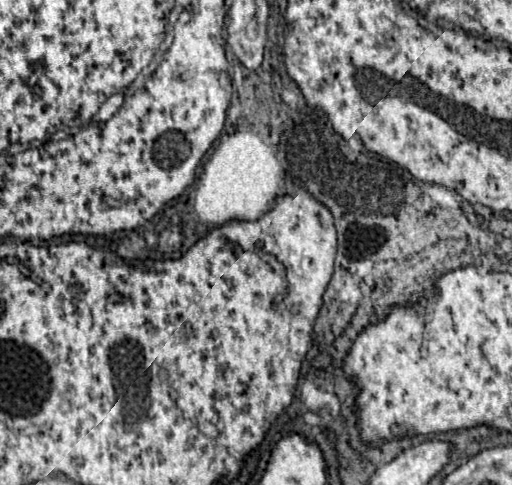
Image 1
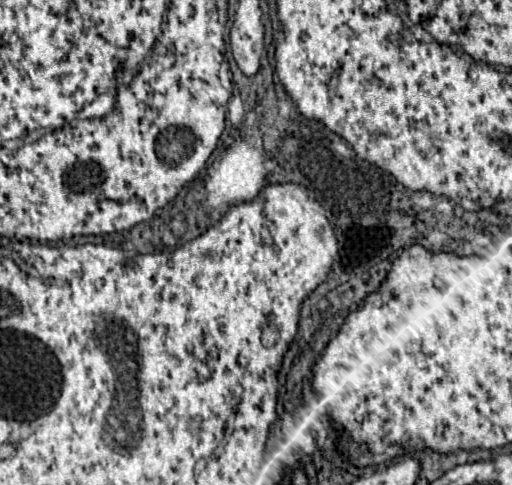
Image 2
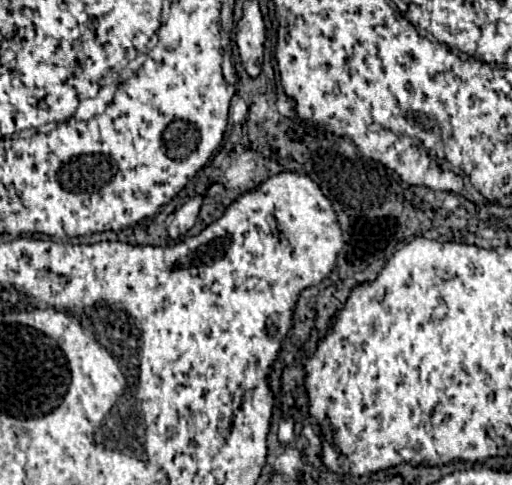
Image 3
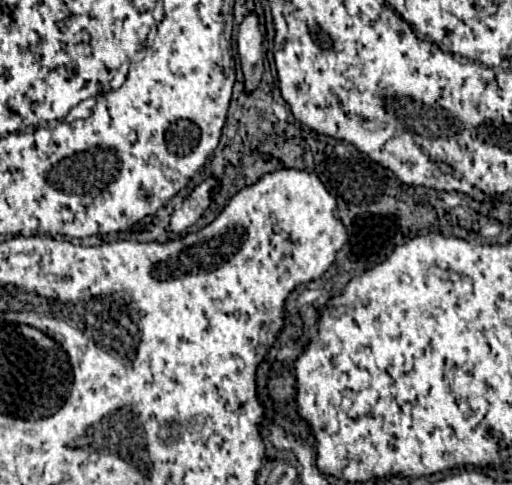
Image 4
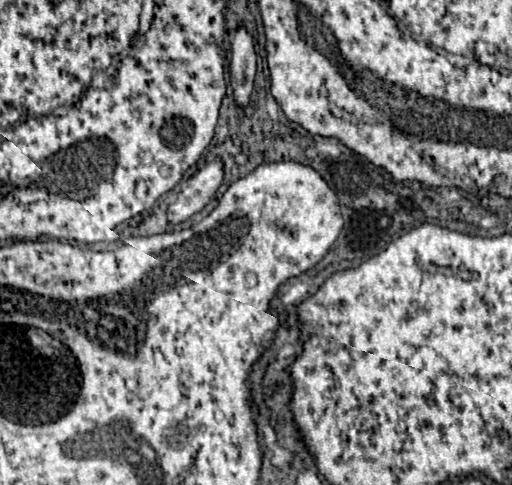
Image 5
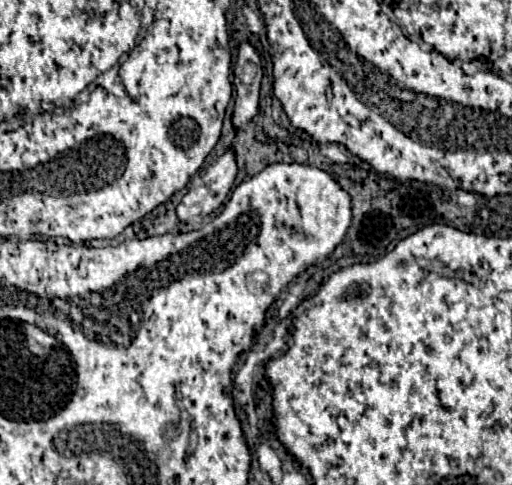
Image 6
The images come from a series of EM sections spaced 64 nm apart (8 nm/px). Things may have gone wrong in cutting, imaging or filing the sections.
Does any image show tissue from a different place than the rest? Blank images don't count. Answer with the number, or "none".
none

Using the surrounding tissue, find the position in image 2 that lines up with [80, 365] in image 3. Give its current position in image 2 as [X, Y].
[76, 369]

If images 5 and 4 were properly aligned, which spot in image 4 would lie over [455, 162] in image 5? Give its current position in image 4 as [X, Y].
[461, 166]

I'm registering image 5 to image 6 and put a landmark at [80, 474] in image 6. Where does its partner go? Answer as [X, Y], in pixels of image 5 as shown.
[86, 478]

